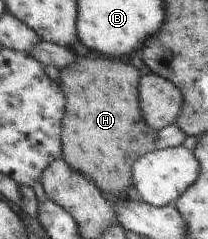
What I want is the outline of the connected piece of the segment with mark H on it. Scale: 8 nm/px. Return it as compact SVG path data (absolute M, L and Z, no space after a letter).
M94 54L90 57L77 55L77 61L60 73L58 85L66 101L65 117L61 122L62 158L73 171L91 179L106 196L126 196L128 187L132 185L133 163L140 155L156 150L157 132L145 123L139 107L139 70L128 60Z

